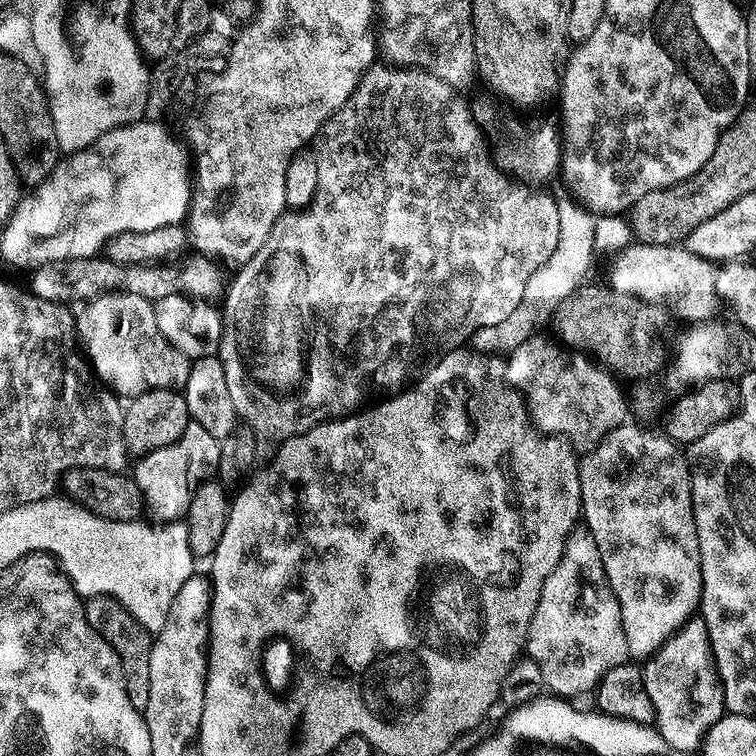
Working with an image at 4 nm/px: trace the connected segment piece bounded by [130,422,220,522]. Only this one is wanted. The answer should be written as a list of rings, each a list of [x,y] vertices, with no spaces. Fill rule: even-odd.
[[[191,422],[176,442],[150,450],[141,455],[135,464],[130,475],[144,496],[144,503],[150,516],[152,512],[151,519],[156,522],[176,522],[187,517],[194,490],[219,469],[220,441],[203,426]]]

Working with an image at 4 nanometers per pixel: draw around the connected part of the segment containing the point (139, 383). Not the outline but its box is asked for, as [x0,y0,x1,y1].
[76,292,192,398]

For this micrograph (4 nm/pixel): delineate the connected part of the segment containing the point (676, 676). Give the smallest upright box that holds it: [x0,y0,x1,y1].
[643,614,725,754]

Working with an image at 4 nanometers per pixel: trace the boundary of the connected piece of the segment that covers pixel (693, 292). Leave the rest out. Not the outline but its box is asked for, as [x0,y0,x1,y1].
[609,242,722,322]

